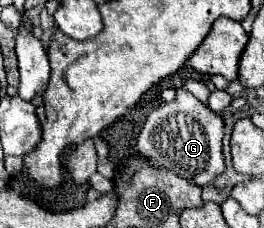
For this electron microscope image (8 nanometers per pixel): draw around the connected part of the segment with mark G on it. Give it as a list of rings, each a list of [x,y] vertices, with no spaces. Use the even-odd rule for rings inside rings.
[[[180,88],[176,90],[176,98],[172,102],[162,104],[146,118],[138,136],[138,152],[150,160],[156,160],[162,168],[172,170],[176,176],[186,178],[190,184],[208,186],[224,172],[222,136],[222,118],[190,92]]]

